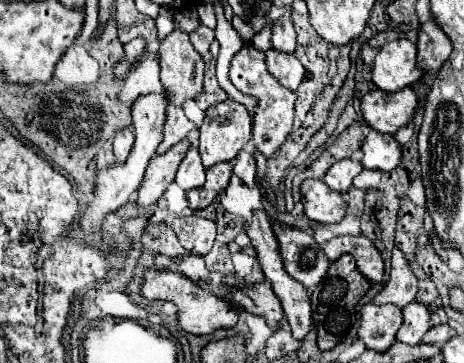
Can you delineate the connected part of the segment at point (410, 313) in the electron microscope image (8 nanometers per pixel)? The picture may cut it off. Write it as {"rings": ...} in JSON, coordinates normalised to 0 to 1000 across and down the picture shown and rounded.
{"rings":[[[888,829],[879,846],[866,851],[871,890],[853,917],[853,934],[875,950],[901,950],[914,928],[914,917],[927,906],[927,862],[914,835]]]}

